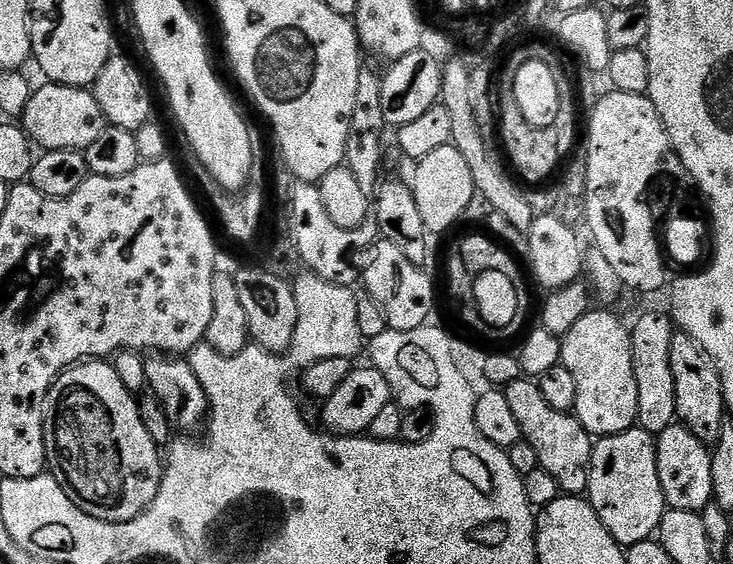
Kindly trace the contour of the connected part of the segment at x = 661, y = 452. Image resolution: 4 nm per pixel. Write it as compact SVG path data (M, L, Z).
M672 424L656 436L656 457L658 482L662 482L664 503L669 509L701 513L713 503L714 478L710 474L712 454L709 445L690 434L685 424Z

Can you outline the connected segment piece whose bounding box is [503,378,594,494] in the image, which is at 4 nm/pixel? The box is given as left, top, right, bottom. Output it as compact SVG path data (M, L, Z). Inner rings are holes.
M521 378L503 389L510 402L510 410L520 427L523 440L530 442L538 453L539 468L546 470L554 482L558 482L561 493L584 494L588 491L588 471L592 461L593 437L583 428L575 415L559 412L542 398L542 390L535 379Z

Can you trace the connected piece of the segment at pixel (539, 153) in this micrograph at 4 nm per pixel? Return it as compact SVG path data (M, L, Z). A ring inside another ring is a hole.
M524 54L510 57L504 64L504 73L500 78L498 76L498 86L500 82L498 132L500 128L500 136L504 139L504 148L508 151L508 160L516 167L517 174L528 184L540 184L543 180L550 179L552 175L555 177L558 169L569 157L567 158L568 152L564 149L564 128L560 120L554 121L545 128L535 128L530 126L530 122L526 122L526 118L522 118L522 110L518 110L518 102L514 98L514 74L520 67L526 66L528 59L529 57Z

